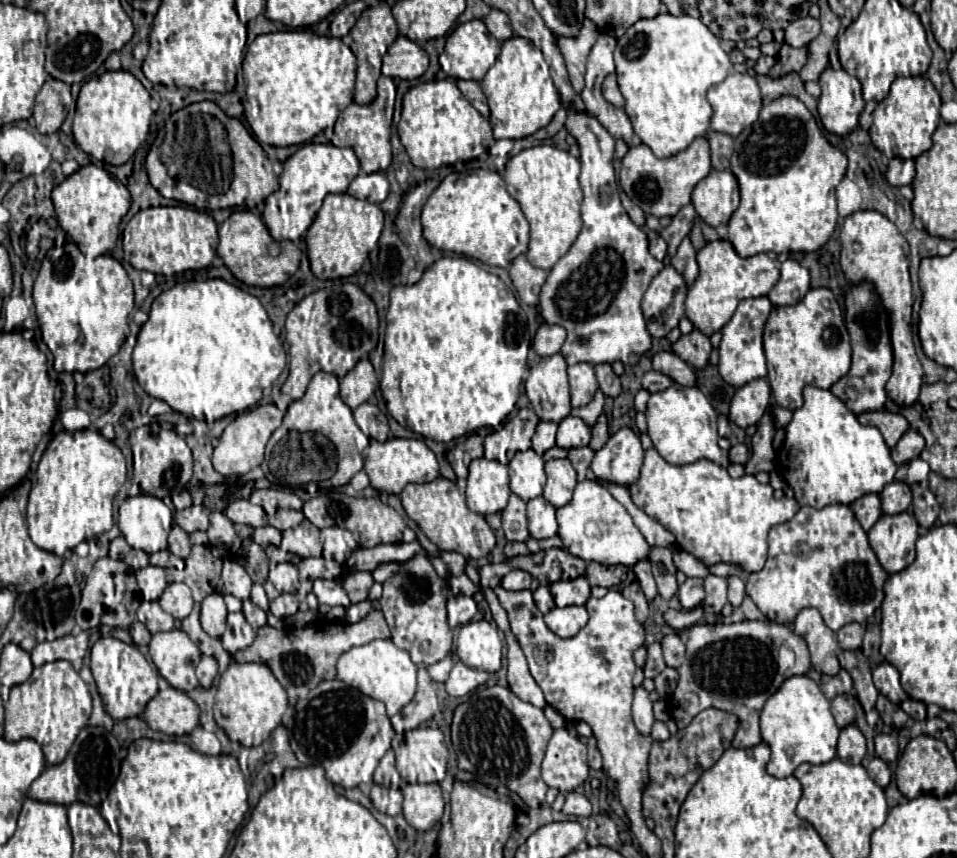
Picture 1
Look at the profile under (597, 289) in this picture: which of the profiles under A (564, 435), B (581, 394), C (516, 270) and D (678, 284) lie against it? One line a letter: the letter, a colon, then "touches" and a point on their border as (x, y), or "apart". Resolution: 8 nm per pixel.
A: apart
B: touches (582, 361)
C: touches (541, 288)
D: touches (641, 302)

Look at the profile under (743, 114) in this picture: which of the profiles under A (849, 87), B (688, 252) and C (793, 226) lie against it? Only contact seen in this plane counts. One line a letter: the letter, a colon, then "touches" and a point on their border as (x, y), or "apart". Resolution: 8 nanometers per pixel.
A: apart
B: apart
C: touches (752, 123)

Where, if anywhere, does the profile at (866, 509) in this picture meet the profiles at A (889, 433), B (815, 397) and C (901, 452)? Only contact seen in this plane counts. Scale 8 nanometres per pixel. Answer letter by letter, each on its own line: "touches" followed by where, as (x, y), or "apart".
A: apart
B: touches (862, 496)
C: apart

